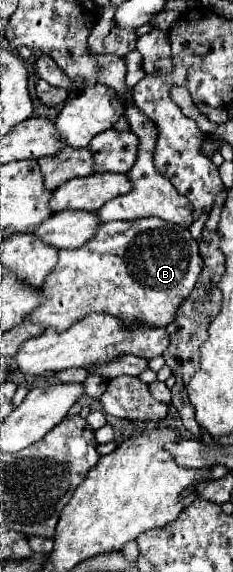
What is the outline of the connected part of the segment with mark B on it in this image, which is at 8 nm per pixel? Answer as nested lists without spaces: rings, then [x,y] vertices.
[[[161,218],[105,222],[81,248],[59,250],[59,262],[41,288],[43,302],[29,316],[25,316],[25,322],[65,332],[71,324],[75,324],[75,320],[81,320],[91,312],[105,312],[119,318],[125,324],[125,330],[133,330],[133,324],[141,324],[145,328],[167,326],[175,320],[175,312],[191,294],[201,266],[203,262],[197,242],[191,238],[189,230],[179,224],[165,222]]]

